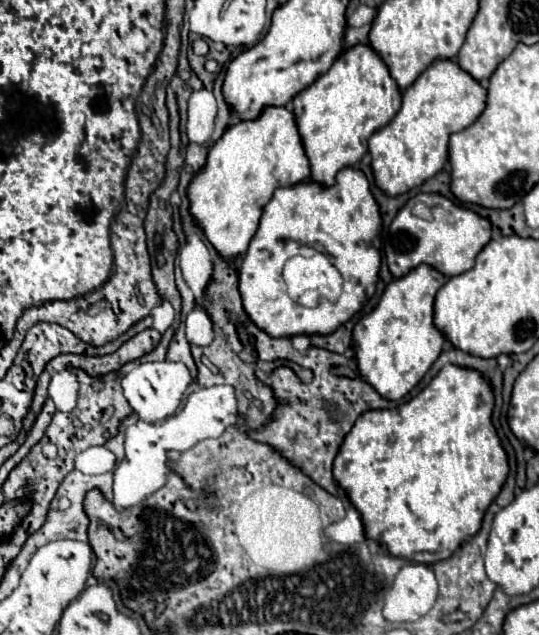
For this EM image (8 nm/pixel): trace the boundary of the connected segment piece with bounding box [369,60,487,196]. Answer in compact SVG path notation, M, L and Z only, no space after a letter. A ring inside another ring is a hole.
M437 60L433 62L407 90L403 90L403 104L401 110L395 114L395 118L381 130L377 130L369 138L369 154L371 154L371 170L375 178L375 186L383 190L387 196L399 196L415 186L421 186L425 180L433 178L443 166L447 164L449 152L447 142L453 132L459 132L473 124L477 116L485 108L485 88L473 80L467 72L461 72L457 68L455 60Z

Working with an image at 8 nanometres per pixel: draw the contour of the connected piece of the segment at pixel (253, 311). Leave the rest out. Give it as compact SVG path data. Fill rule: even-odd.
M343 168L331 188L323 188L307 180L297 186L275 190L273 198L263 206L259 228L251 238L241 266L237 268L239 294L251 322L271 338L291 338L297 334L327 336L335 332L343 322L357 314L375 292L381 266L379 232L379 206L361 170ZM315 242L321 244L329 256L333 256L331 262L341 272L345 282L337 302L321 302L317 308L303 308L287 296L281 270L293 256L313 256L315 248L309 244Z

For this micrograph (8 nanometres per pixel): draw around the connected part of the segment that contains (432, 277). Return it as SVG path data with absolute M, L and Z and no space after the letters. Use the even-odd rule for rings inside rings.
M421 264L413 272L409 272L403 278L393 280L387 284L377 308L363 316L355 328L353 328L353 352L355 352L355 362L359 368L359 376L363 382L375 388L375 392L385 398L385 400L401 400L411 388L417 386L417 382L425 376L425 372L431 368L433 360L441 354L441 346L445 342L445 336L435 328L433 324L433 300L437 290L447 282L441 272Z

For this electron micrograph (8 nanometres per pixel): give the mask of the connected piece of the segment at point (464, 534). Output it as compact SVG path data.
M445 366L431 384L407 404L395 410L361 414L333 460L333 478L361 514L365 536L377 544L385 542L391 556L421 564L449 558L465 538L475 536L487 506L499 494L509 472L507 454L491 424L491 412L491 384L479 372Z

